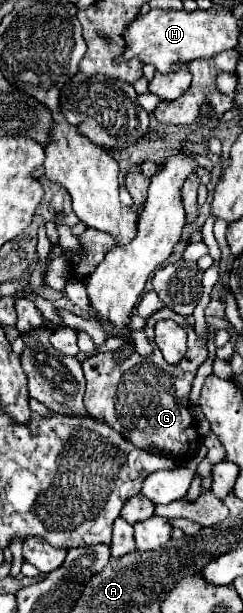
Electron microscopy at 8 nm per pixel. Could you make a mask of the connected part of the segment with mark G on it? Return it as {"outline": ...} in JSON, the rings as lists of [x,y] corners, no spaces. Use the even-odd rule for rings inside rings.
{"outline":[[[169,307],[153,313],[143,327],[151,345],[155,345],[153,325],[161,319],[173,319],[185,329],[187,355],[177,365],[169,365],[157,347],[147,357],[141,357],[137,351],[133,351],[127,359],[123,359],[123,363],[115,363],[115,359],[111,359],[113,351],[89,357],[83,363],[83,373],[87,379],[85,407],[91,417],[107,425],[123,425],[121,435],[129,435],[129,441],[135,447],[145,451],[155,447],[159,453],[171,453],[173,459],[177,459],[179,463],[187,463],[187,459],[191,459],[201,445],[197,423],[189,411],[189,391],[199,365],[207,359],[207,345],[193,333],[193,327],[185,321],[185,317],[177,315]]]}

